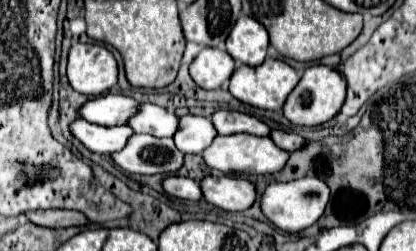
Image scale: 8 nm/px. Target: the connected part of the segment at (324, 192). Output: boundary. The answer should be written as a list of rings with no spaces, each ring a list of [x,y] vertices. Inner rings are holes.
[[[305,176],[291,182],[271,182],[261,194],[261,212],[283,232],[301,232],[313,226],[329,202],[329,188],[315,176]]]

